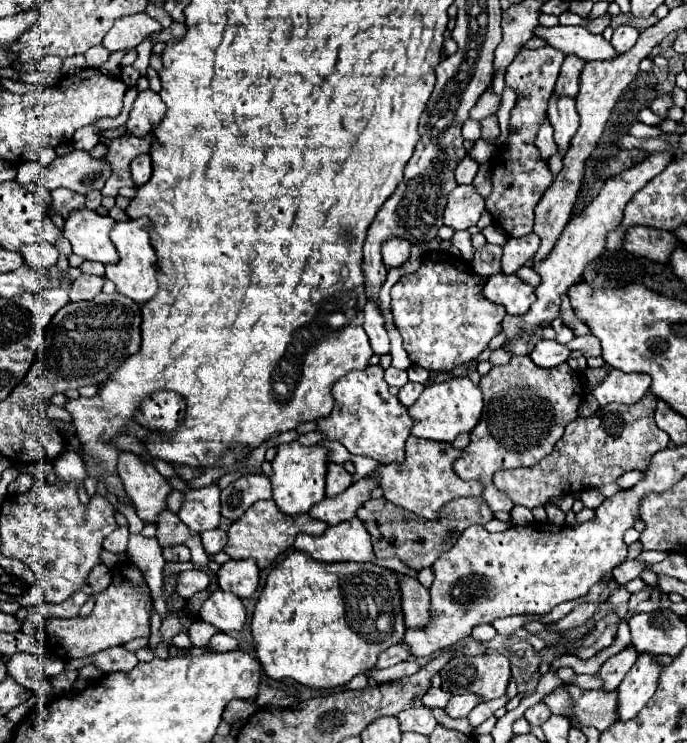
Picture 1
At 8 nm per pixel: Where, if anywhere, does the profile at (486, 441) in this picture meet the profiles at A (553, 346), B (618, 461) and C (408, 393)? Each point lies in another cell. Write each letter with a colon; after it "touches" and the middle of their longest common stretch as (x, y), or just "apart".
A: touches (544, 367)
B: touches (526, 466)
C: apart

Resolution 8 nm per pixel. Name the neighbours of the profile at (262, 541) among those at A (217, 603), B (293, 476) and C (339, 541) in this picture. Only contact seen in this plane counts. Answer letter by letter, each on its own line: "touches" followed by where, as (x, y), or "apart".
A: apart
B: touches (284, 512)
C: touches (309, 534)

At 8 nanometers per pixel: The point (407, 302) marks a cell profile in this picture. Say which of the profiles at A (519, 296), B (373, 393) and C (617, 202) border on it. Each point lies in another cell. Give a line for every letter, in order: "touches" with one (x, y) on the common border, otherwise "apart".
A: touches (492, 301)
B: apart
C: touches (500, 323)

